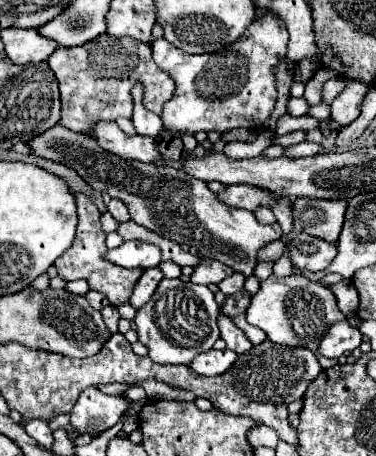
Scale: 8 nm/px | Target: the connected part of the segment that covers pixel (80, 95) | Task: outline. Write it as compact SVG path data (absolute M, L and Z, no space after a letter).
M104 33L96 41L88 41L80 47L56 49L48 59L50 69L54 71L60 83L62 99L62 119L60 125L76 133L88 133L90 127L98 121L114 121L116 117L132 117L132 87L134 83L144 85L142 105L160 115L162 105L174 95L174 81L164 73L152 59L152 49L148 43L140 43L132 37L114 39Z

